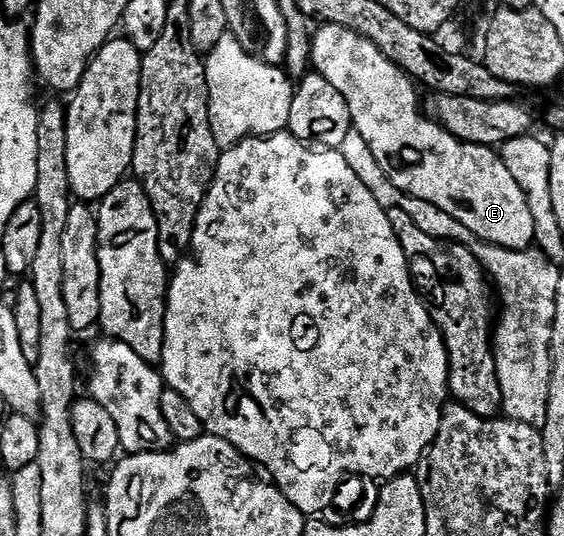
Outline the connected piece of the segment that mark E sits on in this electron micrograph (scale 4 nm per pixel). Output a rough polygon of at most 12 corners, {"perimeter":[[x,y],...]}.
{"perimeter":[[325,23],[310,66],[397,189],[484,243],[535,242],[502,154],[419,112],[416,81]]}

